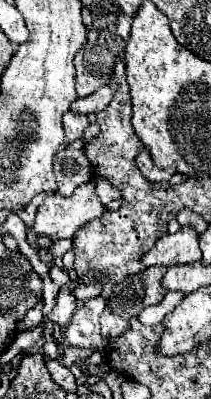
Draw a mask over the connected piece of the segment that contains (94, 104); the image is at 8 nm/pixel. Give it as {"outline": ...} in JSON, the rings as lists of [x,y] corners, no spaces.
{"outline":[[[102,87],[98,89],[94,95],[88,95],[88,97],[78,97],[72,105],[70,105],[70,111],[78,113],[78,115],[90,115],[90,113],[98,113],[102,111],[112,99],[112,89],[110,87]]]}

